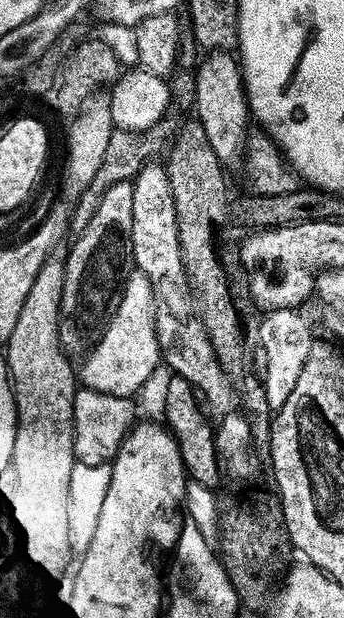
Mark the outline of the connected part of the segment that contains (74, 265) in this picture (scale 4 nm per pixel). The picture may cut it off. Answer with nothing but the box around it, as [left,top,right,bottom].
[60,182,136,357]

